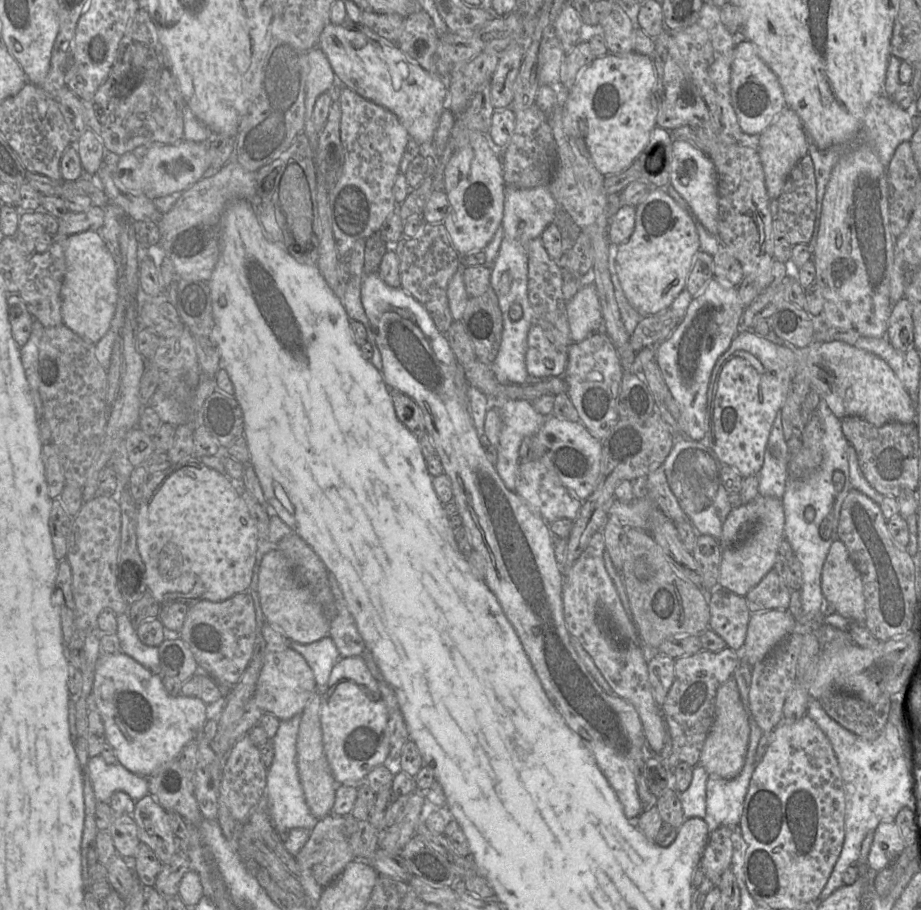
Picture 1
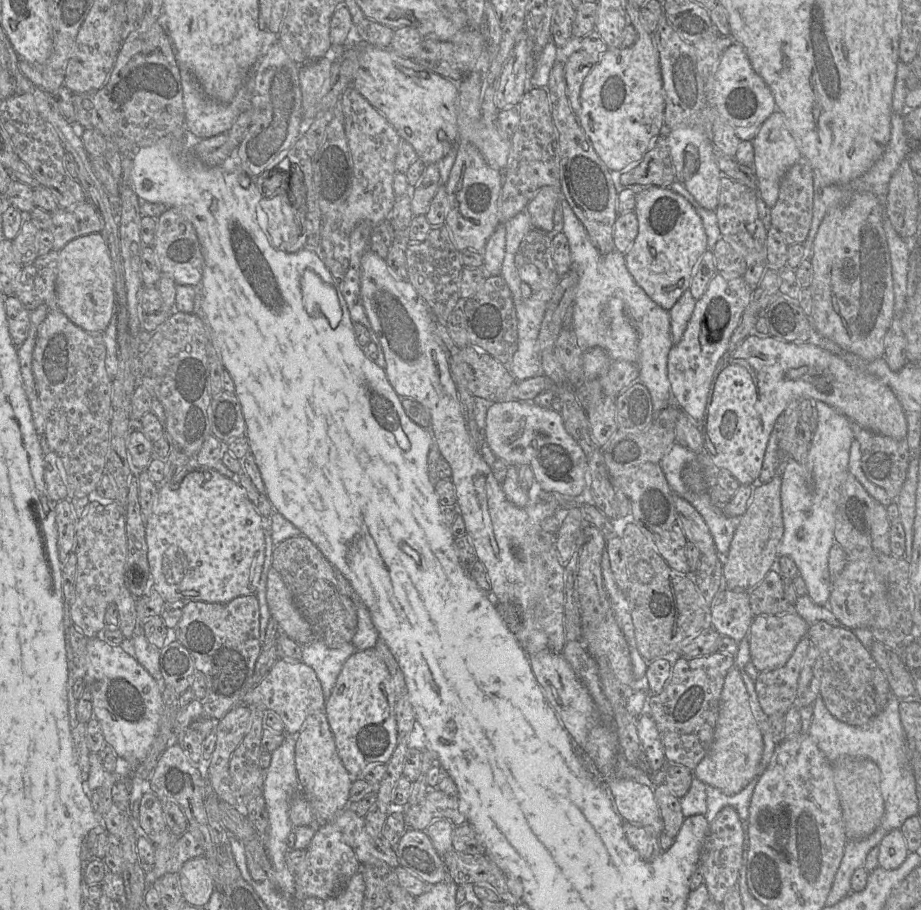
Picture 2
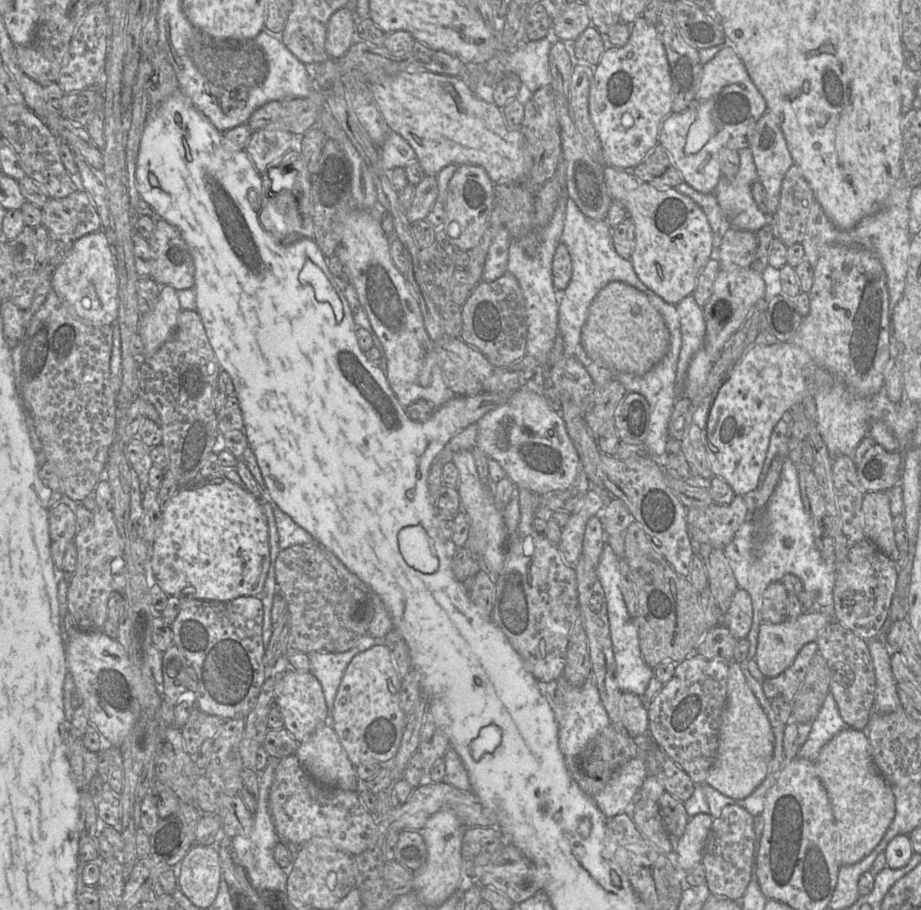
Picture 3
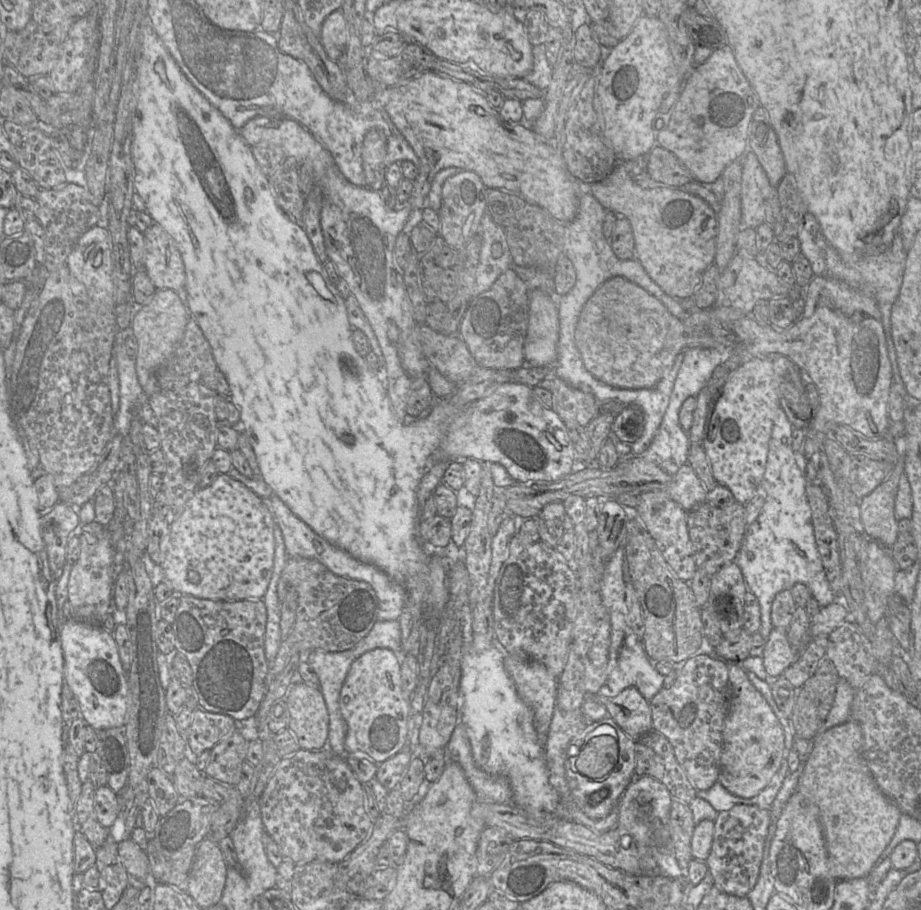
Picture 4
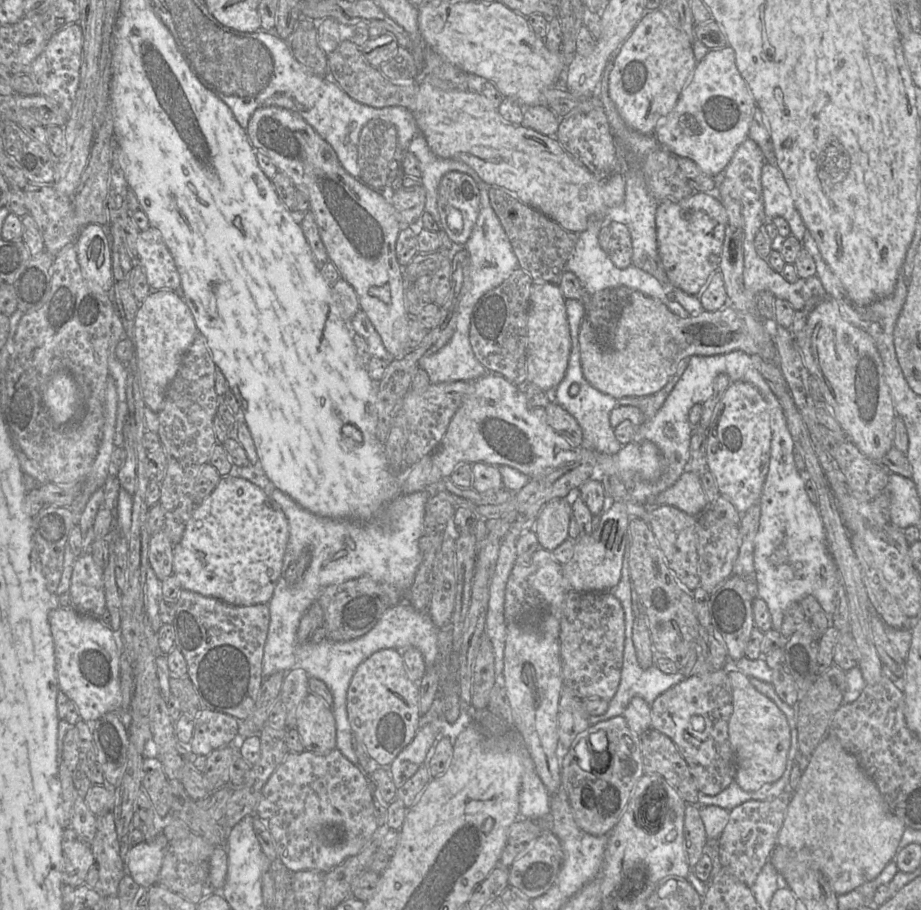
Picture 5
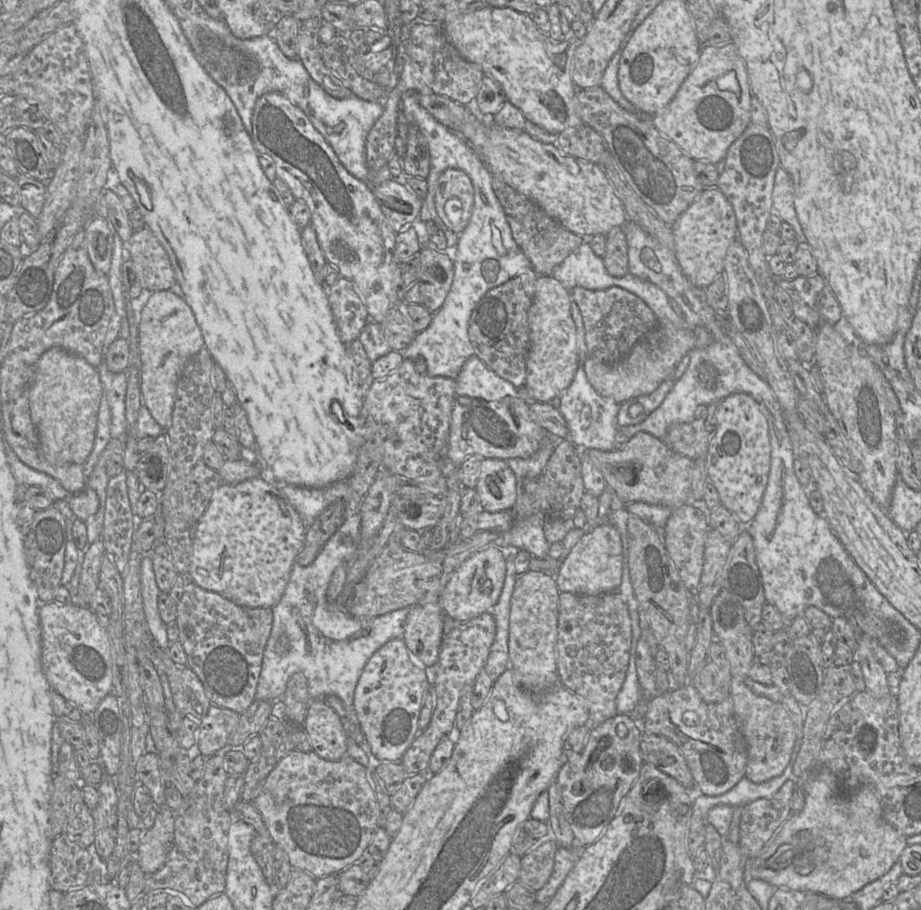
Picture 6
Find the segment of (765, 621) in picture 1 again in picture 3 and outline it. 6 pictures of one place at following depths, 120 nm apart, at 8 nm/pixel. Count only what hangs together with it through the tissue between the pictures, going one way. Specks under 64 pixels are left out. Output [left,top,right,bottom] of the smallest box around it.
[755,610,834,678]

